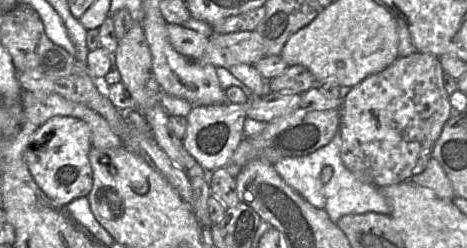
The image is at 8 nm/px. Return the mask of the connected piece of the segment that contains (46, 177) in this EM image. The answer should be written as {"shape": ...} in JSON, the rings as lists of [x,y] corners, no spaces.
{"shape":[[[55,116],[33,133],[24,155],[31,176],[44,194],[58,204],[67,205],[77,198],[86,197],[92,189],[93,176],[88,158],[91,147],[91,133],[86,122],[70,116]]]}

